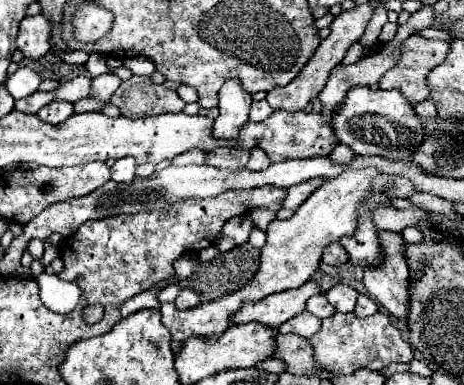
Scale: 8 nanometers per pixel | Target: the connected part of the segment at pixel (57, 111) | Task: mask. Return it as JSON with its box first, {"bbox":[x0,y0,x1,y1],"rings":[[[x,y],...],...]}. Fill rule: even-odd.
{"bbox":[38,101,74,125],"rings":[[[52,101],[52,103],[48,103],[46,107],[42,107],[42,109],[38,111],[38,117],[40,117],[44,123],[58,125],[58,123],[62,123],[64,119],[68,119],[72,113],[74,113],[72,103],[68,103],[68,101]]]}

